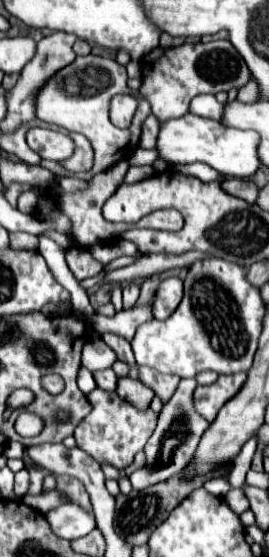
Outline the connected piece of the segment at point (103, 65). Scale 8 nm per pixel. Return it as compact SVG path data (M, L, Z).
M85 55L85 57L77 57L69 67L55 73L55 77L49 79L45 89L41 89L41 93L37 95L37 117L41 121L55 123L67 131L83 133L95 149L95 163L93 169L87 173L59 171L59 167L51 167L51 163L45 163L45 167L55 175L71 175L87 181L89 177L109 169L113 163L127 159L127 155L131 155L131 151L137 149L141 135L141 121L135 117L129 129L119 129L109 121L109 101L115 95L123 95L123 93L131 93L127 87L127 73L125 67L121 67L113 59L105 59L99 55Z

